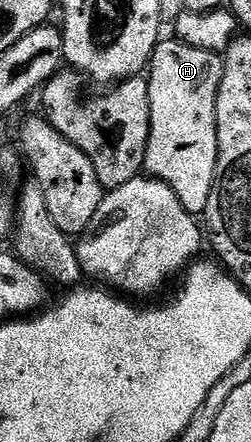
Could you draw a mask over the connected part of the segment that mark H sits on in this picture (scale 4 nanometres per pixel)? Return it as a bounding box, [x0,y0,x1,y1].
[144,41,223,216]

